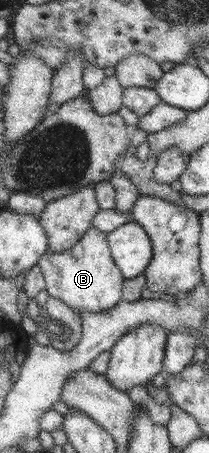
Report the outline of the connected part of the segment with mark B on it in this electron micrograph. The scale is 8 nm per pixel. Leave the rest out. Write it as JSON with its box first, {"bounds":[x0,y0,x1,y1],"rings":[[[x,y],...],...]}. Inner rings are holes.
{"bounds":[37,227,124,316],"rings":[[[90,227],[77,245],[64,252],[49,249],[37,264],[47,284],[47,293],[62,301],[78,316],[82,311],[99,313],[112,309],[121,301],[124,279],[113,262],[106,236],[104,232],[98,232],[96,228]]]}

